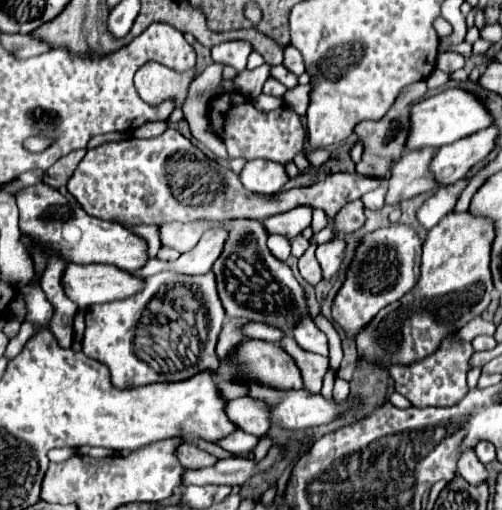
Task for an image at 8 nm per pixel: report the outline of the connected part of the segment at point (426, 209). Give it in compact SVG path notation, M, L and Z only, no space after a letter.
M460 179L458 183L454 185L448 185L448 187L442 187L438 189L420 209L418 209L418 221L426 227L426 229L432 229L434 225L438 225L438 221L450 213L450 209L454 209L454 201L456 197L462 193L462 189L468 185L468 179Z

